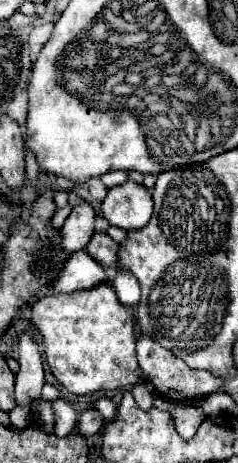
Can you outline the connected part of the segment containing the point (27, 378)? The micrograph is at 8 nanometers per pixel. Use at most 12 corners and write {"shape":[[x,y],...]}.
{"shape":[[18,338],[16,404],[40,398],[44,366],[40,344]]}

